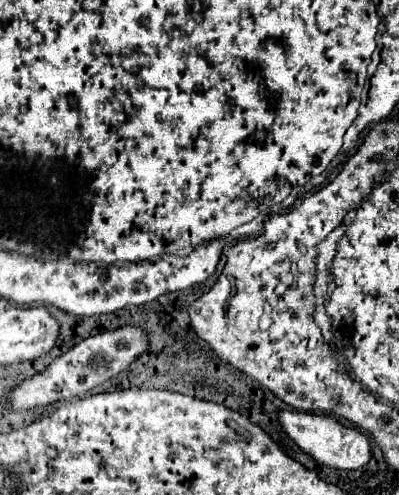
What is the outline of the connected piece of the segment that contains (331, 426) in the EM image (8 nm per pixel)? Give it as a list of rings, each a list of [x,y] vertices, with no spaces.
[[[282,410],[278,414],[282,430],[288,434],[290,440],[296,442],[296,446],[310,454],[316,462],[328,468],[338,468],[338,470],[356,470],[362,468],[370,460],[370,442],[364,434],[360,434],[354,428],[342,426],[338,420],[326,414],[308,414],[308,412],[298,412],[298,410]]]

